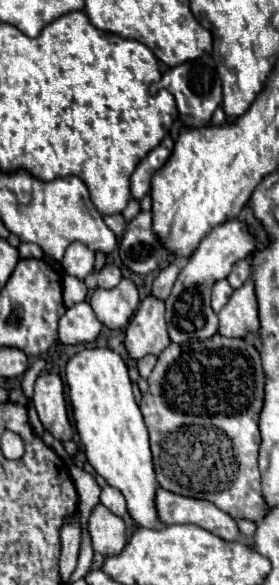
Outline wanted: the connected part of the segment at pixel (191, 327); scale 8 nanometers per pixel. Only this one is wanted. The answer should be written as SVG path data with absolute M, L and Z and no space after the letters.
M232 219L218 227L214 227L190 255L188 263L180 271L176 285L166 299L166 323L168 333L174 343L188 341L188 339L208 339L218 333L218 317L210 307L210 291L218 279L226 279L232 271L234 263L240 259L250 259L252 253L258 249L256 237L250 233L244 221Z

